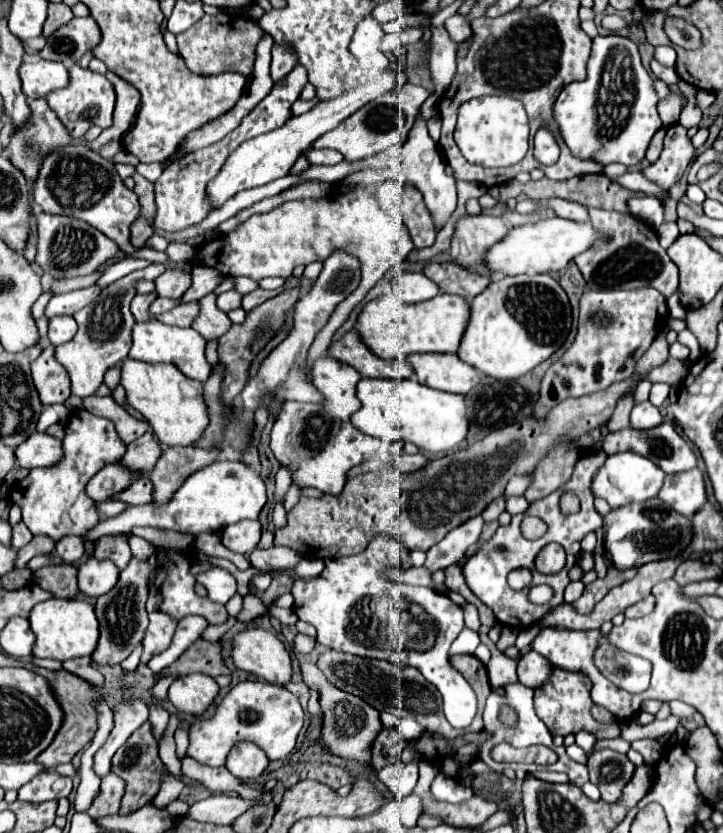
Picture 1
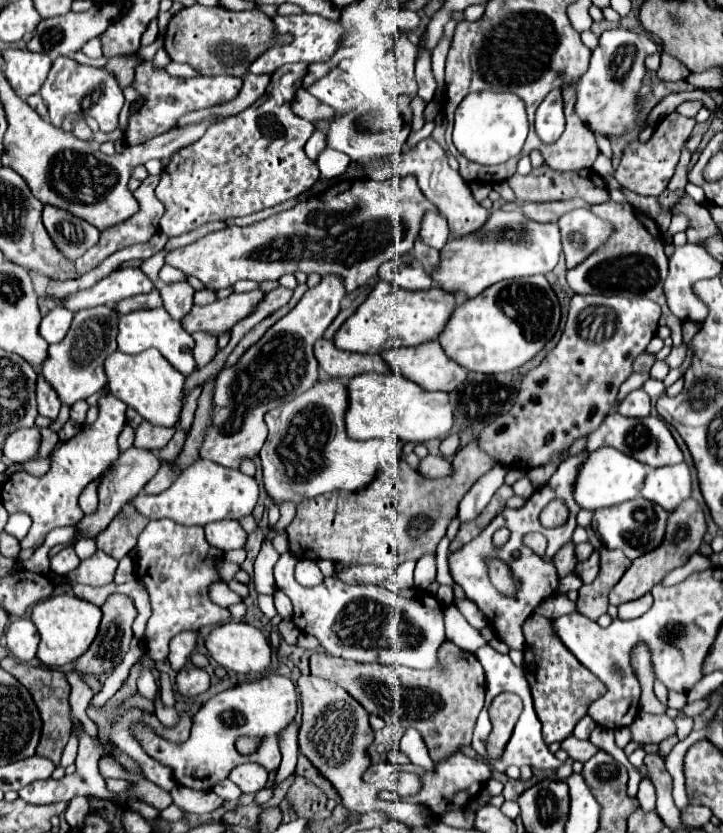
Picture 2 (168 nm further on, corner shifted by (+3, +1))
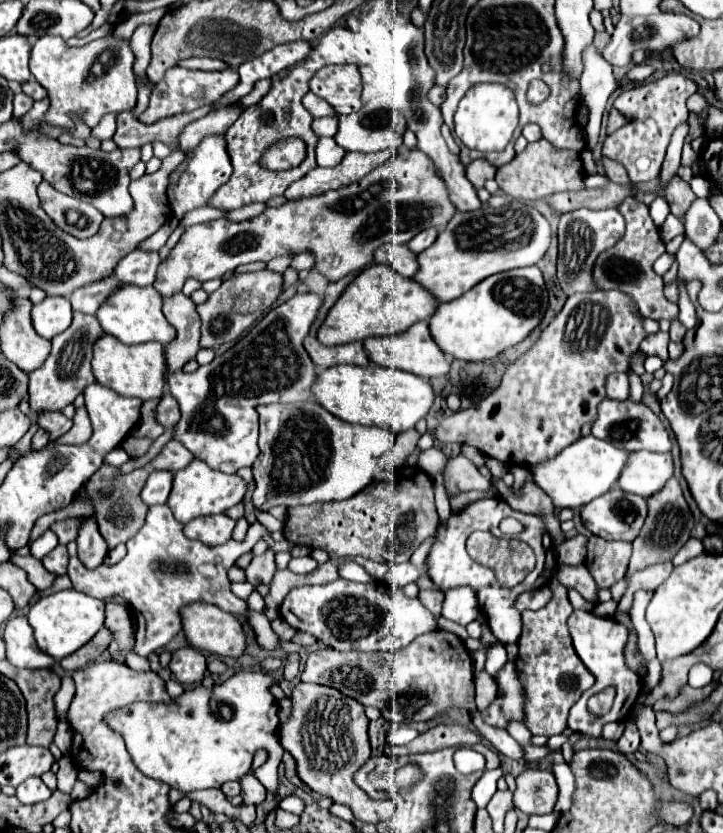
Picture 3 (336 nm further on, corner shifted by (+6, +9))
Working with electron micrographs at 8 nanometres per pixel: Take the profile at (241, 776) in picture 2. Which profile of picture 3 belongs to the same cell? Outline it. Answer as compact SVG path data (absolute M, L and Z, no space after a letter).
M248 775L242 779L242 799L246 805L260 805L266 799L266 789L262 787L262 783L256 783L252 775Z

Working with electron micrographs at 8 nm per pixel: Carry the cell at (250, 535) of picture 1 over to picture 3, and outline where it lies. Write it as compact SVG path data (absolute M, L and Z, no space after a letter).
M208 515L208 517L196 517L190 523L184 525L184 535L188 539L198 539L204 545L222 545L232 537L236 521L228 515Z

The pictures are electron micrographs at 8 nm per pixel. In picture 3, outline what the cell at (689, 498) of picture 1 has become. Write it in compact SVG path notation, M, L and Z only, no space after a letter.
M632 451L628 463L618 477L618 485L626 493L634 495L654 495L672 477L674 465L670 453L650 453Z

